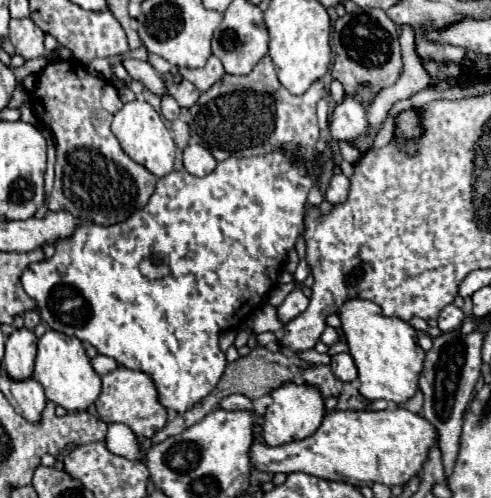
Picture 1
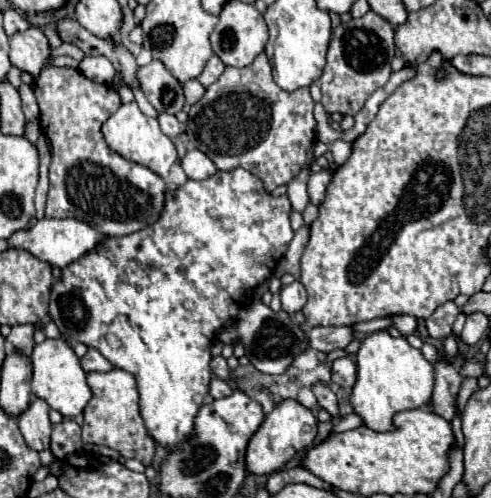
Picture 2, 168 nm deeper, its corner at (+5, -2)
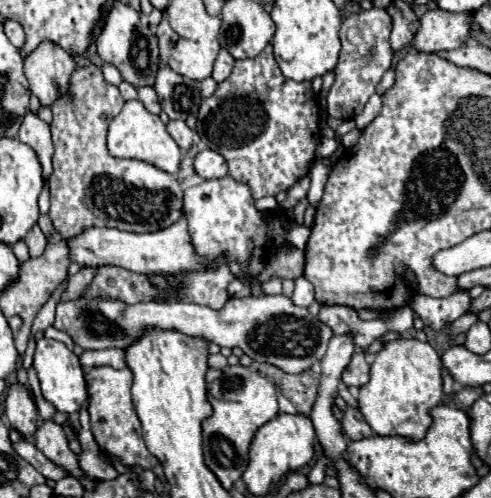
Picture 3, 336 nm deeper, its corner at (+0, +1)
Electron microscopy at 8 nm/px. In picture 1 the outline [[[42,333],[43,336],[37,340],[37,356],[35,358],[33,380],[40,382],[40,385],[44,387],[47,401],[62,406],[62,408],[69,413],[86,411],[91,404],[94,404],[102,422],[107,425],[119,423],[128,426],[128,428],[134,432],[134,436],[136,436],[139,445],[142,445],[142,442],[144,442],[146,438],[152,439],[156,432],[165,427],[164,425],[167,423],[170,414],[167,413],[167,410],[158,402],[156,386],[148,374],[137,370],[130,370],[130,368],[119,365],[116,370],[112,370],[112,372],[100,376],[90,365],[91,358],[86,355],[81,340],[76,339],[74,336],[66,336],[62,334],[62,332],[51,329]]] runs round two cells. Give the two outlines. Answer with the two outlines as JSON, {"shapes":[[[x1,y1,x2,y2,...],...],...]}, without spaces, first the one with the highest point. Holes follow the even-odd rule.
{"shapes":[[[48,329,37,340,37,356,33,370,33,380,44,387,47,401,62,406,69,413,86,411,98,399,101,392,101,376,90,365,81,340,66,336,62,332]],[[122,365,101,376,101,392,93,404,102,422,107,425,119,423,128,426,134,432,139,445,142,445,146,438,152,439,156,432,162,430,170,417,167,410,158,402,158,392,152,378,144,372,130,370]]]}

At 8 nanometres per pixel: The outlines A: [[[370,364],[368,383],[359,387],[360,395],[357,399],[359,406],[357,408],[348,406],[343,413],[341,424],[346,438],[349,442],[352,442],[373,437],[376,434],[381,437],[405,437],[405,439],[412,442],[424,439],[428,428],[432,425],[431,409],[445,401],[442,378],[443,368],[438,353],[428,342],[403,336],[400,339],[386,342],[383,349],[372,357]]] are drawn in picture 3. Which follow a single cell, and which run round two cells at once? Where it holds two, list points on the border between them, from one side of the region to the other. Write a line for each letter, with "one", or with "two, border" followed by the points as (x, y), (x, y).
A: two, border (358, 407), (363, 419), (375, 433)

